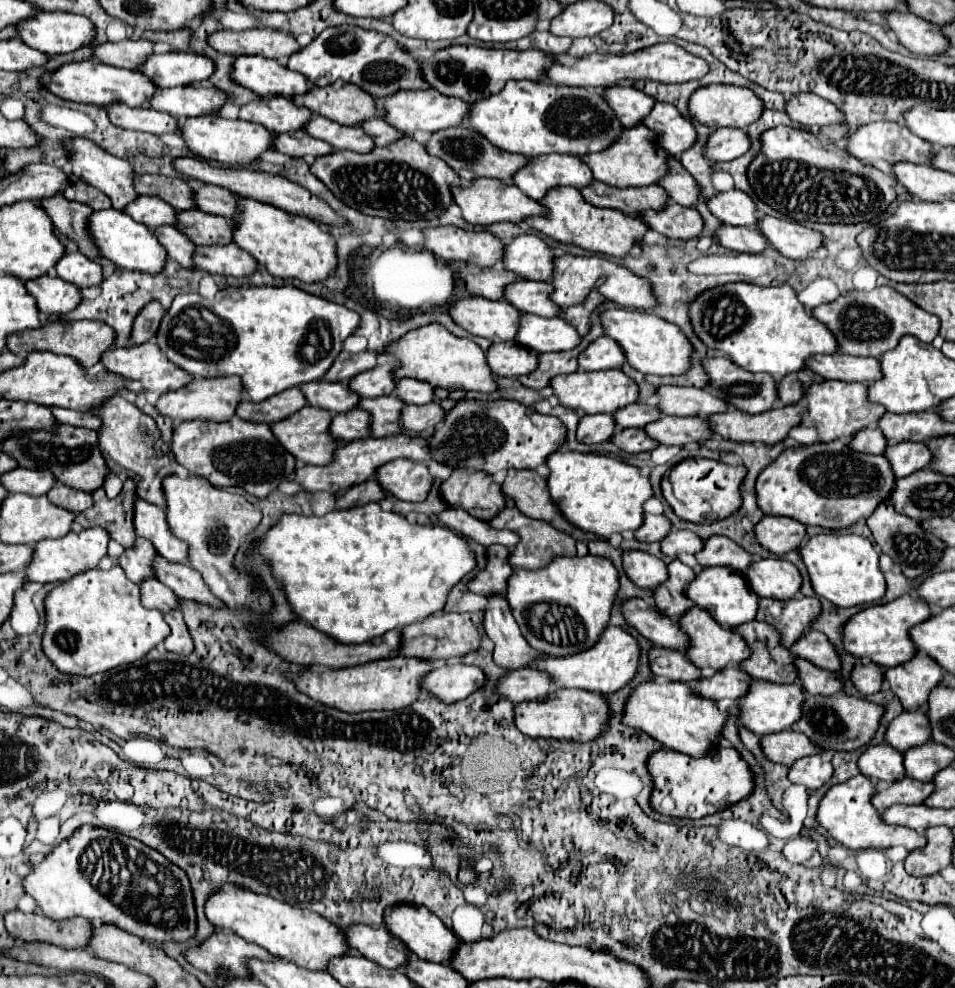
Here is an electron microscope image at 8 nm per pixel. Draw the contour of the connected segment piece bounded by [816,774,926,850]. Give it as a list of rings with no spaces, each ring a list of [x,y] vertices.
[[[858,774],[842,784],[834,784],[828,788],[824,798],[820,800],[818,812],[816,812],[816,822],[832,836],[838,840],[842,846],[850,850],[866,850],[866,848],[892,848],[892,846],[904,846],[906,850],[914,850],[926,844],[926,838],[906,826],[890,826],[880,820],[880,814],[876,808],[870,804],[872,794],[876,792],[876,786],[870,782],[870,778]]]

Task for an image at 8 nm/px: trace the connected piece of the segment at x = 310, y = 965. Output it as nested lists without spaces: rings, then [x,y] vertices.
[[[226,884],[218,894],[210,896],[206,902],[206,916],[214,926],[234,930],[246,942],[254,942],[270,954],[282,956],[284,960],[290,960],[306,970],[324,972],[330,956],[346,956],[346,952],[350,952],[346,932],[342,932],[336,924],[330,924],[330,920],[318,916],[316,912],[278,902],[270,896],[234,888],[232,884]]]

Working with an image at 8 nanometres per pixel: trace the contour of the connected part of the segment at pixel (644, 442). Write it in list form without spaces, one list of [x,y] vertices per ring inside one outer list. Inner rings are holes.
[[[630,428],[630,430],[616,432],[616,434],[610,438],[610,442],[614,442],[620,450],[630,452],[630,454],[648,452],[648,450],[652,450],[652,448],[658,446],[658,442],[650,440],[642,428]]]

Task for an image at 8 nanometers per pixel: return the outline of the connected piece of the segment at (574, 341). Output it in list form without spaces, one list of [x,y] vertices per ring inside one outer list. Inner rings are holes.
[[[522,314],[518,320],[518,344],[538,354],[572,350],[580,344],[580,334],[562,318],[542,318],[534,314]]]

